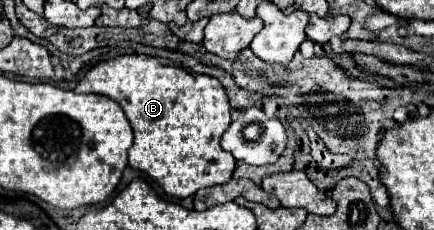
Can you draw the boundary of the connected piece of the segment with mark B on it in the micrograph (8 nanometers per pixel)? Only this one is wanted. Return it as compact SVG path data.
M132 54L100 62L78 82L74 92L104 94L122 106L134 128L134 144L128 152L130 166L152 176L166 194L188 198L200 188L232 178L236 160L220 148L220 138L232 122L230 104L216 78L178 66L162 66L154 56Z

